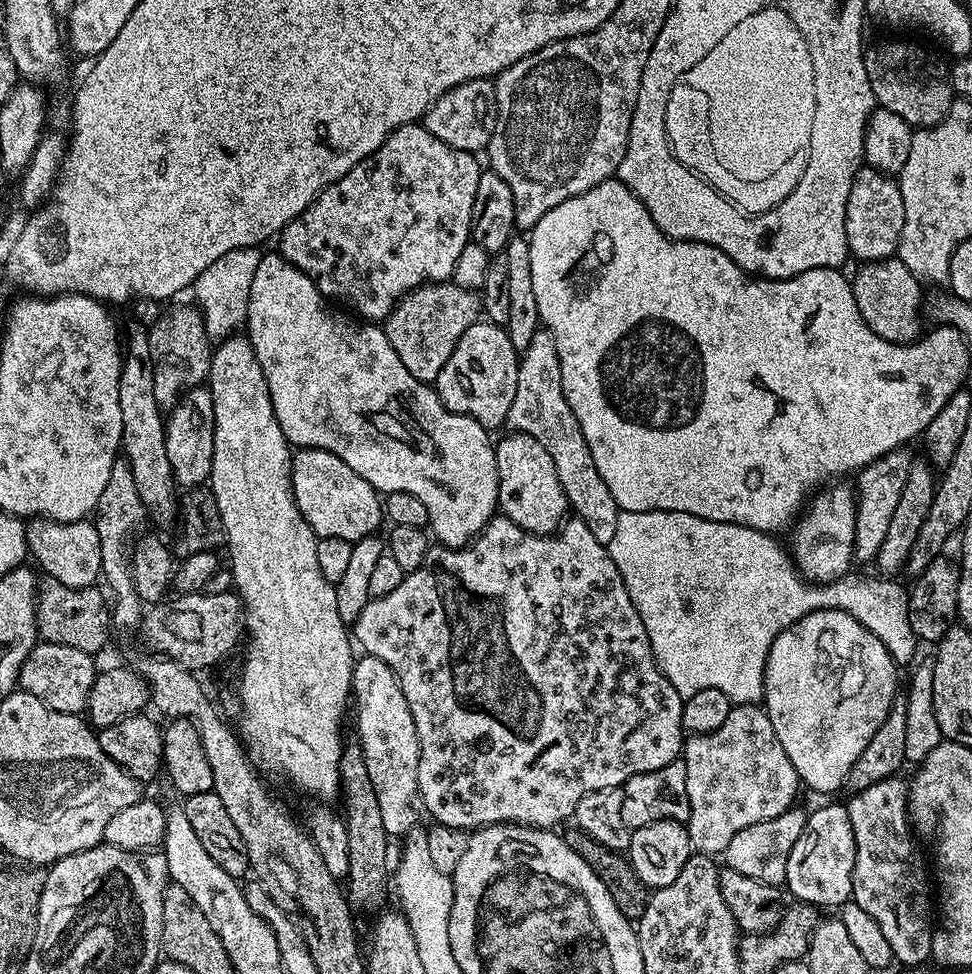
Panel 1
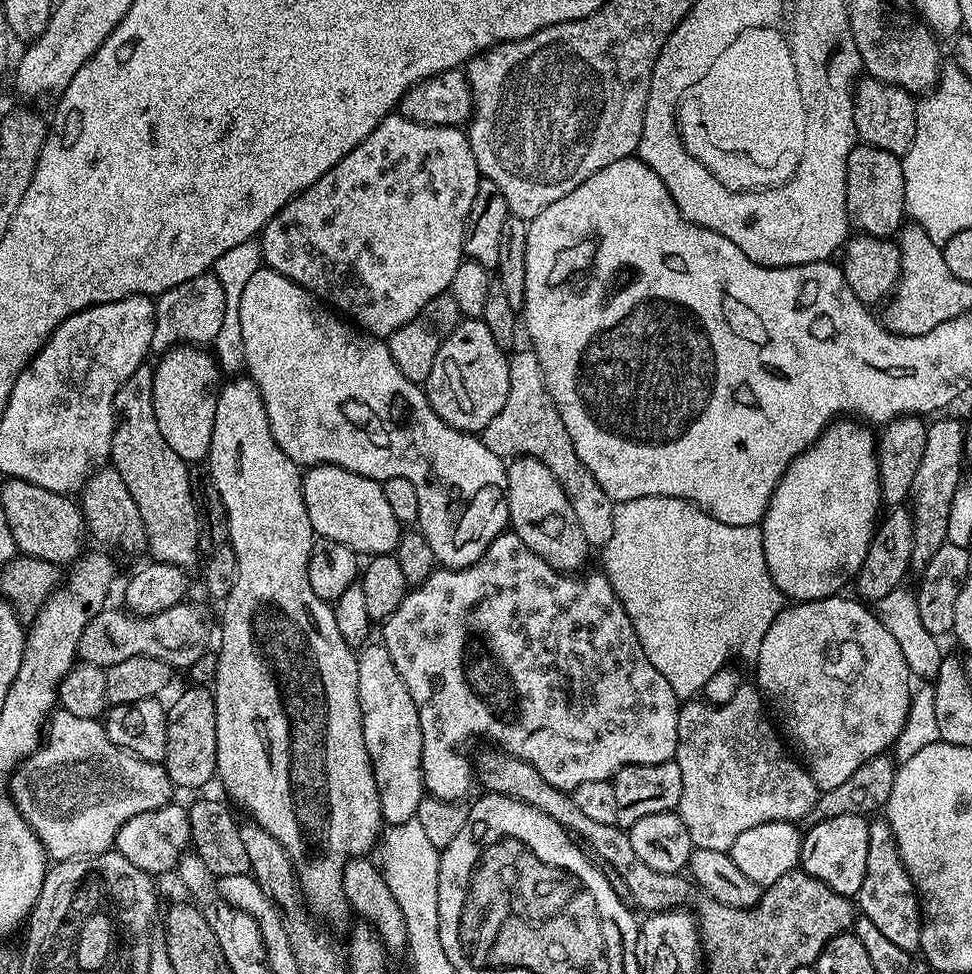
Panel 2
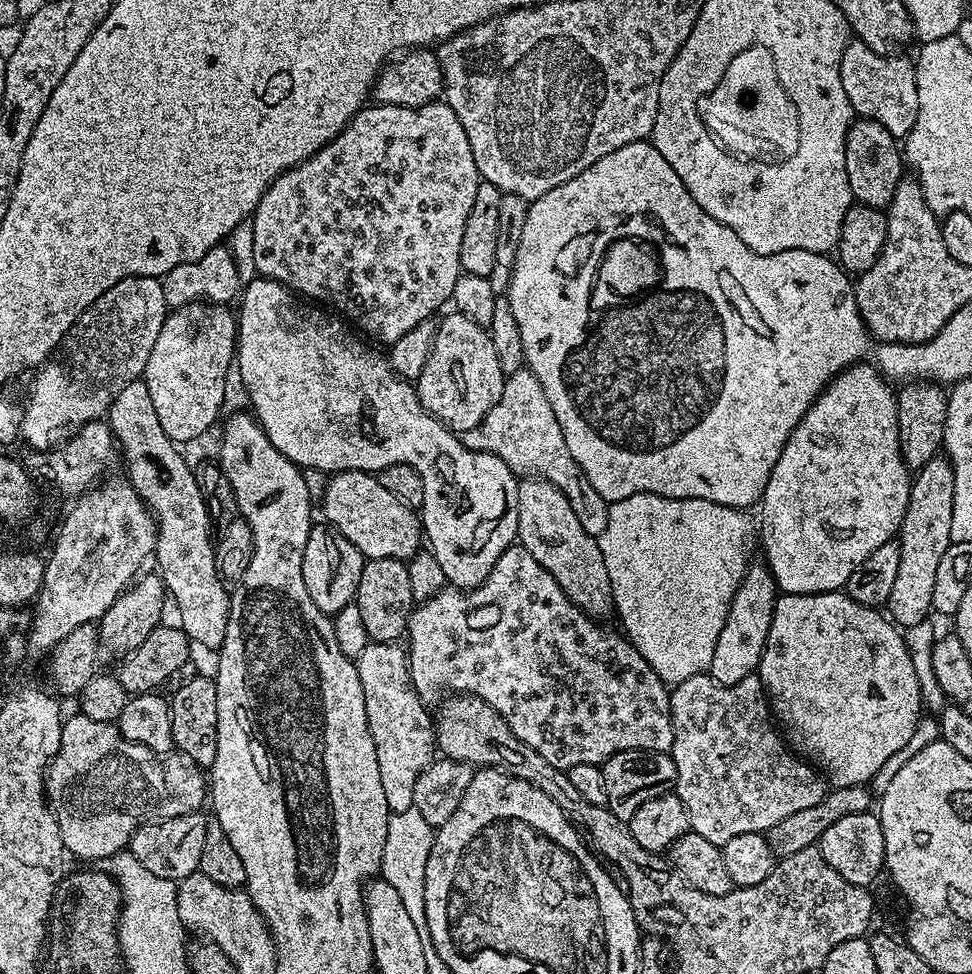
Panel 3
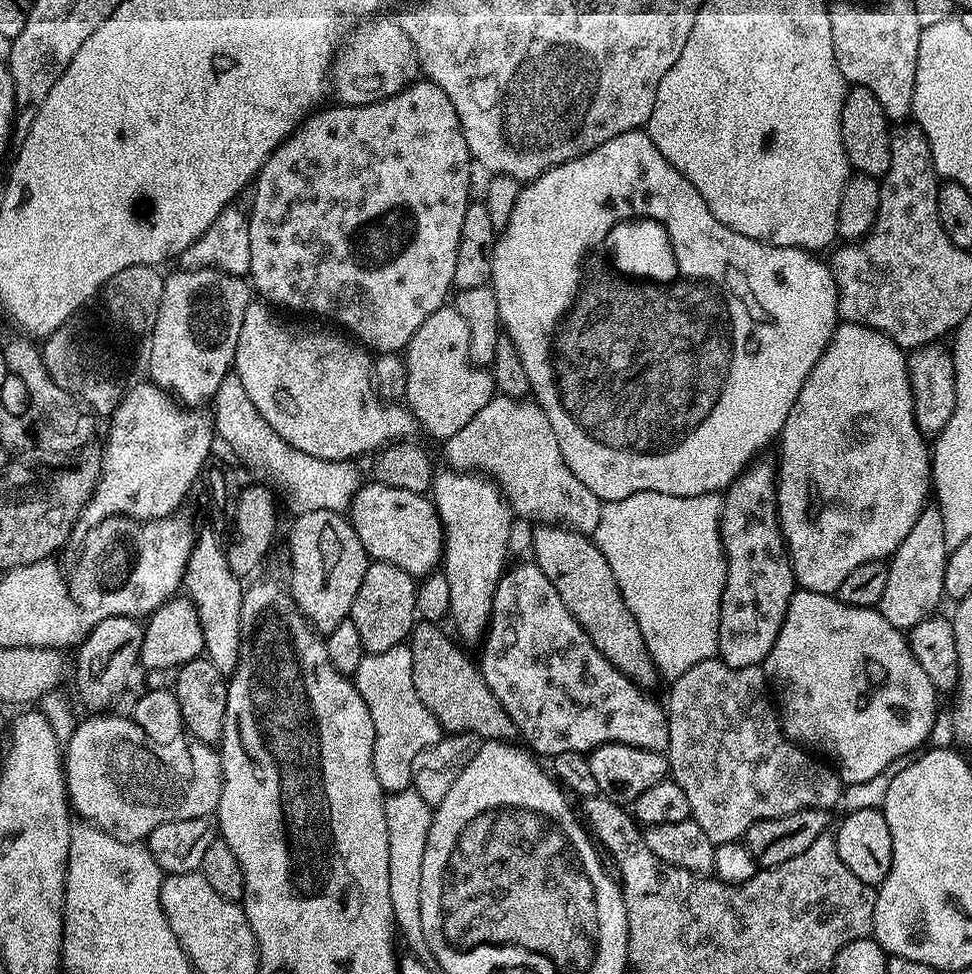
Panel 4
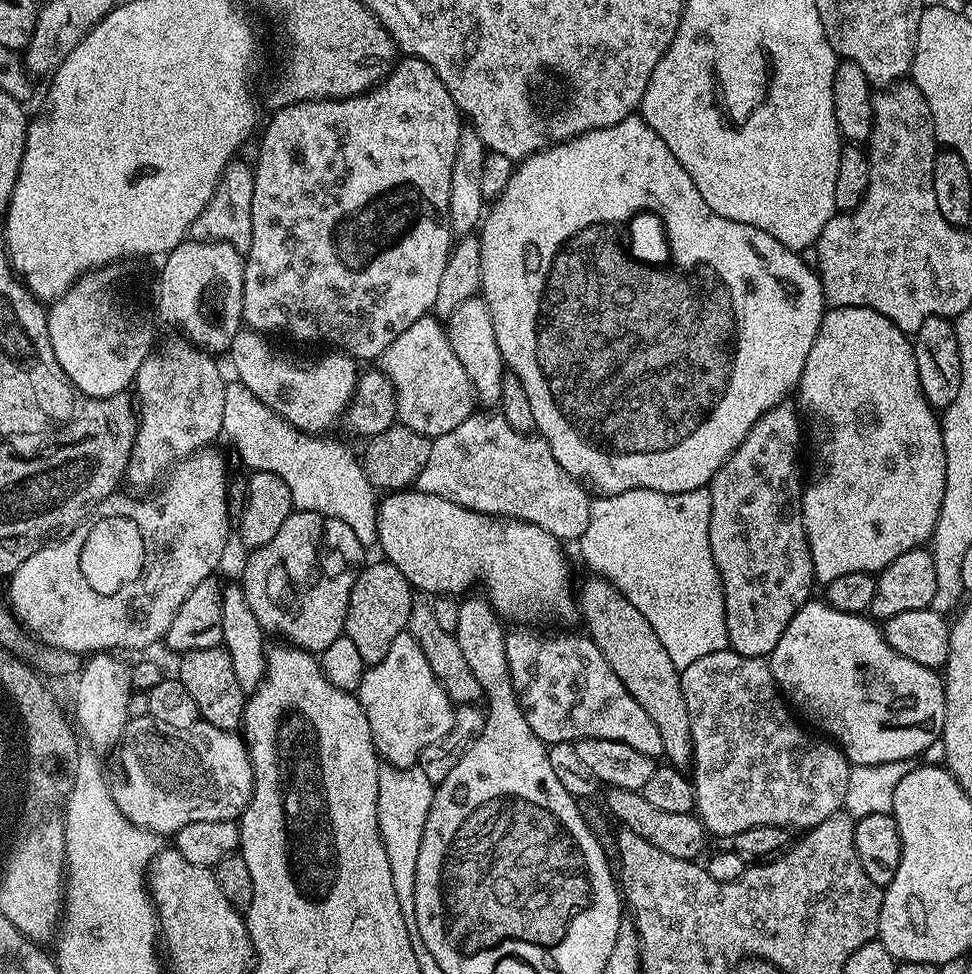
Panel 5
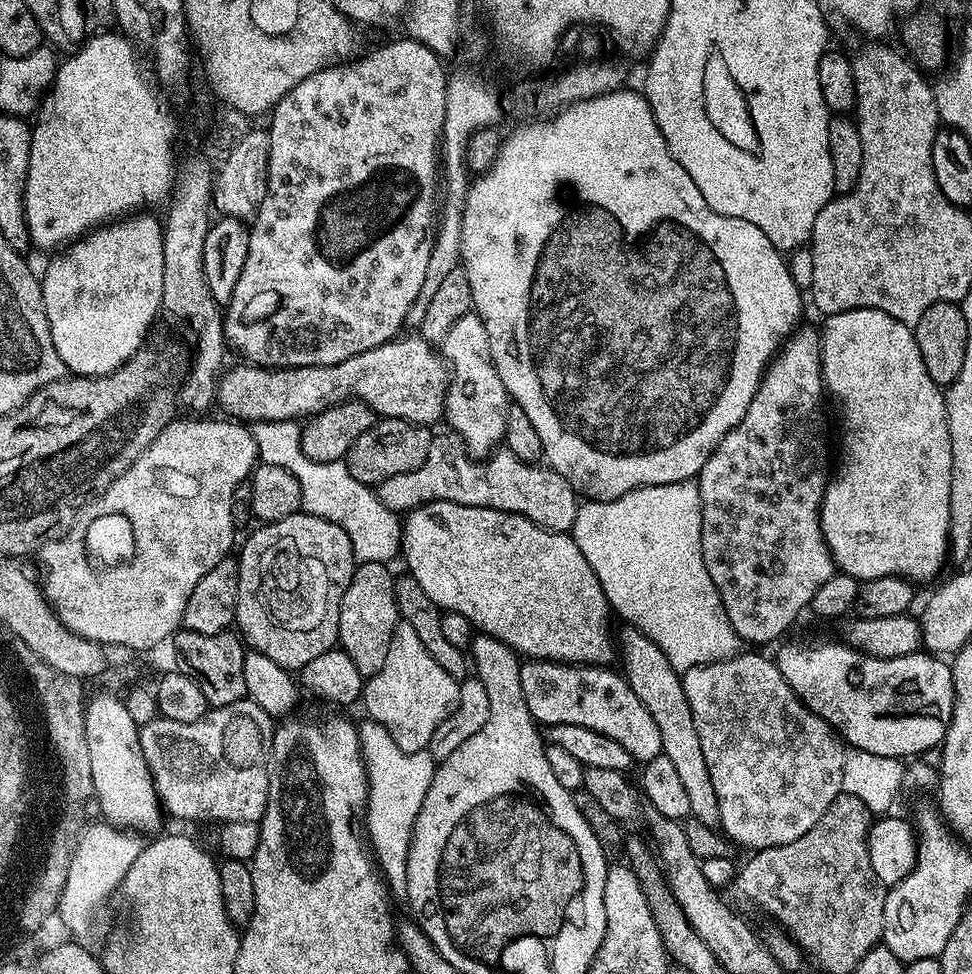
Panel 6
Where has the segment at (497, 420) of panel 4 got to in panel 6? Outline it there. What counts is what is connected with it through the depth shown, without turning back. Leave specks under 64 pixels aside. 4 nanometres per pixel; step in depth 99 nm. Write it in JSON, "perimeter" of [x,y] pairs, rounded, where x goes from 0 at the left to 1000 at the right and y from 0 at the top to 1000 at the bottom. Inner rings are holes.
{"perimeter":[[[445,447],[442,466],[438,466],[438,474],[434,474],[430,483],[407,487],[390,497],[391,514],[401,525],[419,528],[448,513],[471,515],[475,520],[528,526],[549,536],[555,542],[587,547],[598,514],[588,496],[578,491],[578,487],[556,474],[543,476],[522,462],[511,462],[501,470],[488,470],[477,461],[472,448],[460,447]]]}

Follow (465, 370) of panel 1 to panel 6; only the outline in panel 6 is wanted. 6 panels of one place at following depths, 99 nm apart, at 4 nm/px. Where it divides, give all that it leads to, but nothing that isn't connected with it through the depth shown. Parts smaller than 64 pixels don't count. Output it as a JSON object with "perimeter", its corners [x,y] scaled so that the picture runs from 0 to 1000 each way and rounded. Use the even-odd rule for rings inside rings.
{"perimeter":[[[416,343],[398,349],[393,355],[385,355],[385,359],[364,363],[364,368],[356,368],[344,376],[281,380],[247,372],[244,378],[235,378],[226,386],[221,414],[230,422],[227,424],[231,428],[244,433],[309,433],[345,415],[371,411],[381,416],[388,428],[404,427],[423,435],[449,437],[457,426],[463,378],[457,373],[456,364],[450,358],[448,361],[444,358],[448,356],[435,345],[420,344],[424,345]]]}

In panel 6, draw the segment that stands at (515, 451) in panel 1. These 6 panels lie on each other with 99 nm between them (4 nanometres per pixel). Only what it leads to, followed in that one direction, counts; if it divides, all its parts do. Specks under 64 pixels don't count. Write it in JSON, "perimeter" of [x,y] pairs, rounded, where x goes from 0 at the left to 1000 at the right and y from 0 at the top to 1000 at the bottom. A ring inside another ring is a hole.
{"perimeter":[[[657,647],[637,650],[636,678],[642,681],[640,693],[646,703],[656,713],[656,721],[669,729],[669,737],[675,739],[677,755],[683,763],[682,776],[693,782],[697,794],[702,798],[702,807],[710,819],[712,838],[731,850],[738,849],[741,844],[739,836],[739,815],[735,815],[735,807],[730,803],[730,790],[722,778],[722,762],[714,749],[714,733],[708,731],[706,708],[701,691],[689,684],[685,671],[673,663],[673,659]]]}

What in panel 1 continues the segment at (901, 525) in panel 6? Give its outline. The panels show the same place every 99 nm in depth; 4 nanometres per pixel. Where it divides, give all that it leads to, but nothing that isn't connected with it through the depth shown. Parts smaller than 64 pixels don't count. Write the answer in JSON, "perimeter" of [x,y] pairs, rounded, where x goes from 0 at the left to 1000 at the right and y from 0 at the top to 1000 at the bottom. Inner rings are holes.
{"perimeter":[[[860,495],[847,503],[841,504],[830,514],[829,521],[824,525],[818,535],[819,547],[815,550],[815,563],[813,559],[813,570],[818,578],[819,584],[824,591],[832,598],[855,598],[866,595],[873,590],[876,579],[879,579],[879,532],[881,531],[881,506],[876,500],[872,501],[868,495]]]}

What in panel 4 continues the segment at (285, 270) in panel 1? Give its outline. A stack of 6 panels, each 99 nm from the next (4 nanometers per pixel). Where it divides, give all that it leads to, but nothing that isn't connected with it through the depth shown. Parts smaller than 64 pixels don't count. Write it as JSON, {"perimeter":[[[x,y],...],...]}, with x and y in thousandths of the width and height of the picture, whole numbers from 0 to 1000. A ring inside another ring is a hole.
{"perimeter":[[[255,311],[253,326],[249,326],[249,339],[245,343],[241,380],[245,388],[249,388],[249,396],[253,405],[257,405],[257,413],[261,413],[265,425],[270,425],[302,462],[323,466],[323,470],[365,473],[373,464],[383,466],[409,452],[429,447],[430,436],[422,420],[415,414],[400,413],[392,408],[385,393],[384,367],[380,358],[349,340],[328,341],[325,337],[295,333],[283,322],[275,311]],[[472,483],[456,484],[445,488],[442,512],[457,541],[455,586],[459,598],[463,598],[463,641],[469,644],[468,652],[474,658],[493,662],[506,633],[508,606],[521,586],[519,574],[527,554],[529,527],[503,490]]]}

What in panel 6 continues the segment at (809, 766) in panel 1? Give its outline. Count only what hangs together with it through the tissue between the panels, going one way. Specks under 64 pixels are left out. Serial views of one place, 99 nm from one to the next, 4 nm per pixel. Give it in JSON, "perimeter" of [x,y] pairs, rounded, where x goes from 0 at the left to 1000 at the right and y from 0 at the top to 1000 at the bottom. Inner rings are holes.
{"perimeter":[[[867,659],[861,661],[807,661],[796,670],[796,677],[805,696],[817,708],[817,713],[837,733],[852,742],[869,765],[895,774],[925,778],[945,777],[958,768],[970,765],[971,755],[981,729],[981,700],[974,677],[962,671],[941,669],[928,676],[904,678],[890,674],[882,665]]]}

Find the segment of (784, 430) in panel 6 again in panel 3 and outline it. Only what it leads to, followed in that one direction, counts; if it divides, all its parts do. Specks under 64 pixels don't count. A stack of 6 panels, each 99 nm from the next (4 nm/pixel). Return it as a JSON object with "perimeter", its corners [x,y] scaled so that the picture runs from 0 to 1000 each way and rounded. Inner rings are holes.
{"perimeter":[[[786,577],[771,578],[761,605],[751,618],[751,626],[747,630],[747,643],[743,643],[743,651],[739,651],[739,663],[735,663],[735,676],[730,676],[728,690],[740,702],[753,704],[755,700],[763,700],[763,696],[775,693],[782,685],[782,677],[788,664],[788,655],[792,651],[792,639],[796,630],[800,605],[794,586]]]}

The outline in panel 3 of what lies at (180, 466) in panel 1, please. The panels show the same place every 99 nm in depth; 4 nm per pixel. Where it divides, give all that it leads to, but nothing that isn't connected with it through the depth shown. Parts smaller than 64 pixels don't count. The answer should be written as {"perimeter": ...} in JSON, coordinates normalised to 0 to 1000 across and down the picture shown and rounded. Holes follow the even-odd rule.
{"perimeter":[[[213,310],[192,312],[174,319],[171,331],[167,331],[167,340],[158,350],[158,359],[154,359],[154,372],[150,372],[146,388],[150,392],[150,400],[154,400],[158,422],[163,424],[163,434],[182,457],[189,458],[192,452],[204,451],[222,430],[227,430],[233,380],[237,380],[243,369],[244,332],[244,321],[238,315]]]}

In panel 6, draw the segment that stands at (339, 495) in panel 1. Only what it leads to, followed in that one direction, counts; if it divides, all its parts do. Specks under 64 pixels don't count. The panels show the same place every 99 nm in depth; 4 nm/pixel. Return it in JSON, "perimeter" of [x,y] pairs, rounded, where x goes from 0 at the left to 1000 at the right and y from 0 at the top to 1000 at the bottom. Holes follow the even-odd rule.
{"perimeter":[[[448,513],[441,517],[435,517],[433,522],[426,522],[419,527],[414,534],[414,572],[416,571],[416,579],[419,590],[426,593],[426,598],[430,598],[430,602],[434,602],[434,606],[438,606],[438,611],[442,613],[442,618],[447,618],[457,628],[470,628],[478,632],[485,639],[487,646],[493,647],[497,652],[507,653],[516,659],[521,659],[521,663],[525,663],[536,675],[544,678],[570,678],[578,682],[611,682],[614,684],[626,684],[635,677],[636,661],[632,656],[632,649],[630,653],[630,637],[632,638],[632,629],[627,621],[623,610],[619,606],[619,602],[615,598],[615,589],[611,589],[611,585],[607,585],[607,577],[603,577],[603,573],[599,569],[599,565],[595,565],[595,561],[588,555],[587,549],[579,546],[568,546],[564,542],[555,542],[549,536],[545,536],[539,530],[534,530],[528,526],[517,526],[516,524],[508,524],[507,522],[493,522],[492,520],[475,520],[471,515],[455,515]]]}

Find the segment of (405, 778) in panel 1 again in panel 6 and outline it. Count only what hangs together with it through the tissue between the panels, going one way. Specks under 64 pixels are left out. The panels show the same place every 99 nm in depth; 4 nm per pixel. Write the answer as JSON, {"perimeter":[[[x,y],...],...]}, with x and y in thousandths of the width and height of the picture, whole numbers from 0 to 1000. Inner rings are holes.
{"perimeter":[[[415,639],[408,641],[405,655],[401,655],[401,667],[397,680],[389,692],[378,695],[372,711],[372,724],[378,738],[389,741],[401,749],[401,758],[419,772],[435,772],[439,769],[447,749],[463,737],[471,725],[473,703],[434,663],[426,643]]]}

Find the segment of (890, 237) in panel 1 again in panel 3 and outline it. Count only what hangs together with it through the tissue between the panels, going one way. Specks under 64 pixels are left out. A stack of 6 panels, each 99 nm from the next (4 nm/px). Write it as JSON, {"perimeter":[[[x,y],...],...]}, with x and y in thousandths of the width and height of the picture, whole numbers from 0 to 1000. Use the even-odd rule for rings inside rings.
{"perimeter":[[[888,121],[878,122],[877,128],[872,130],[872,137],[870,138],[870,179],[874,187],[878,206],[896,214],[913,215],[914,209],[920,203],[920,195],[931,177],[932,168],[928,163],[923,141],[918,140],[916,133],[912,133],[909,129],[903,129],[903,125]]]}

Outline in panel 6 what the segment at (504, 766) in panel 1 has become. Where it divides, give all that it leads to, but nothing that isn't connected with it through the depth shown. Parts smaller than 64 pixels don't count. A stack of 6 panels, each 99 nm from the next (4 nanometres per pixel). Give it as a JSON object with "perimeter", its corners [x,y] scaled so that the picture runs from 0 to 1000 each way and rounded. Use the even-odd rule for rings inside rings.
{"perimeter":[[[540,677],[535,684],[535,699],[537,713],[541,713],[541,725],[545,725],[552,744],[603,745],[603,749],[615,749],[615,754],[623,754],[623,758],[632,758],[632,762],[644,766],[651,781],[677,778],[683,771],[683,763],[677,755],[675,739],[669,737],[669,729],[656,721],[656,713],[652,713],[641,693],[630,688],[611,682]]]}

